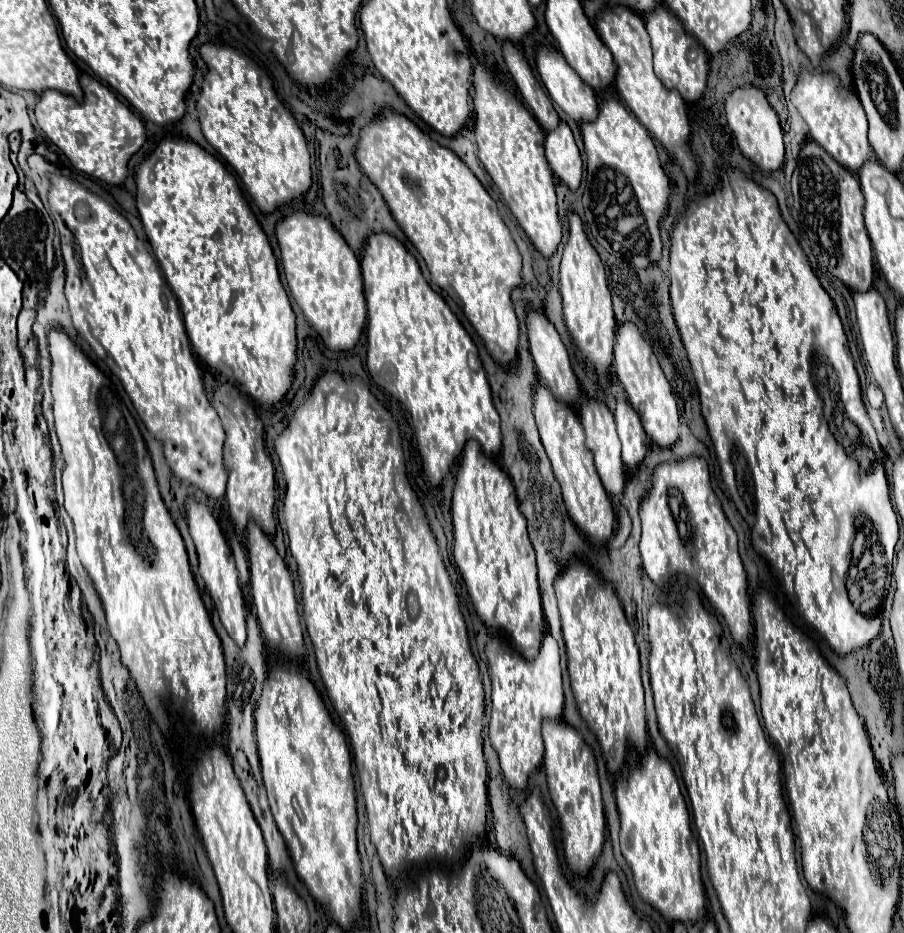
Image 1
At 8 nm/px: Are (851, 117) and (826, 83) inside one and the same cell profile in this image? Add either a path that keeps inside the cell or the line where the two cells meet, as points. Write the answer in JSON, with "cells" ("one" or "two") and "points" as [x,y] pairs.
{"cells":"one","points":[[833,105]]}

